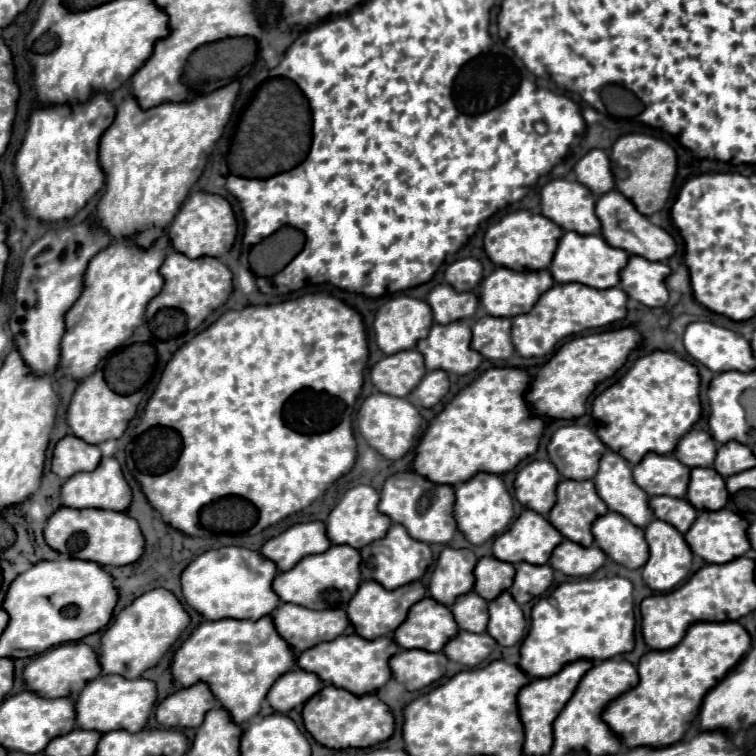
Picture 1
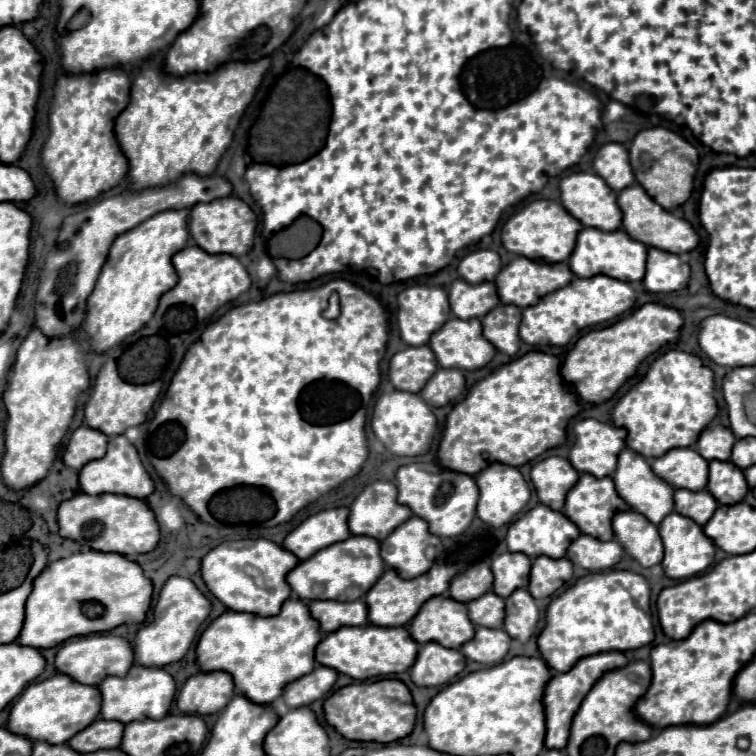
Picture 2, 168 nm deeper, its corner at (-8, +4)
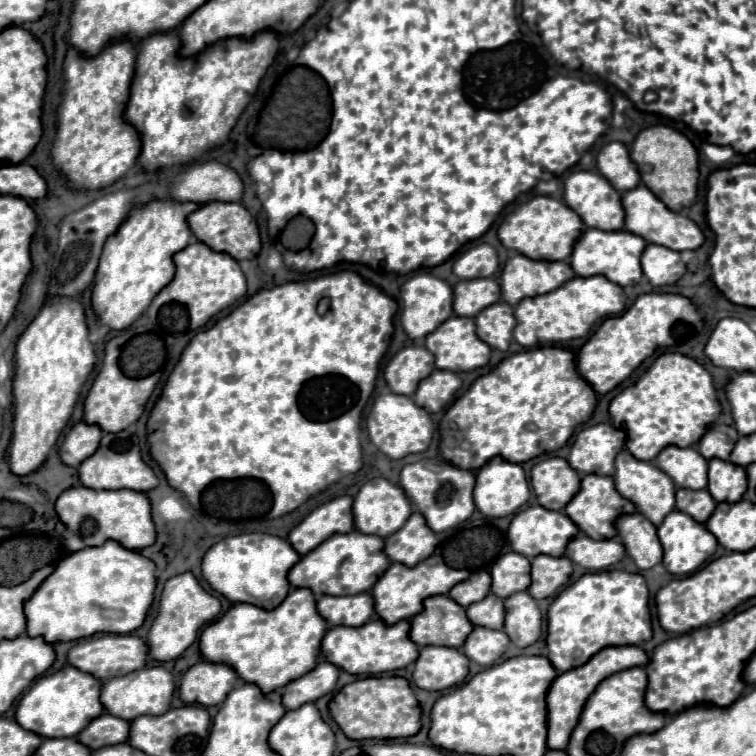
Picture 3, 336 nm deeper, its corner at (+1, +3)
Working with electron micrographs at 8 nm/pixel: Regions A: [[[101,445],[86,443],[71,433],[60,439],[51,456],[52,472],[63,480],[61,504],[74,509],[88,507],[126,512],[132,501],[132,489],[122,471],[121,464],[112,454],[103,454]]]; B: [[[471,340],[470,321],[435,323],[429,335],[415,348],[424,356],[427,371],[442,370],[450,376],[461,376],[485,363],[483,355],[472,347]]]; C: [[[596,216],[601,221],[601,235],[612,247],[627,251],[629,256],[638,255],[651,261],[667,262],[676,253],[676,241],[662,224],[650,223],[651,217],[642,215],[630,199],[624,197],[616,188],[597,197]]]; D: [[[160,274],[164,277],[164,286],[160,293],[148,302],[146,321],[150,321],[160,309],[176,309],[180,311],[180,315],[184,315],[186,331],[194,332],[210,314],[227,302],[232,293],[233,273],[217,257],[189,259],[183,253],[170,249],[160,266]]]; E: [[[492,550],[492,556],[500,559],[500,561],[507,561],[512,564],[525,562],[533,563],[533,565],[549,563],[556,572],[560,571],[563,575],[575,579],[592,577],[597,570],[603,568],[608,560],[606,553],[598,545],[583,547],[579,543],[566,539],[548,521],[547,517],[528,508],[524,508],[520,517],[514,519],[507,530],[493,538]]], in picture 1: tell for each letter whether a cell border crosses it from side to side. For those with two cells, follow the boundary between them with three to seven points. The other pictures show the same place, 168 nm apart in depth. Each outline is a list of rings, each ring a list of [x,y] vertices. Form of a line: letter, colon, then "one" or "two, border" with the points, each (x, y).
A: two, border (102, 453), (99, 462), (92, 470), (80, 470), (64, 481)
B: one
C: one
D: one
E: two, border (564, 537), (551, 552), (548, 559), (549, 562)

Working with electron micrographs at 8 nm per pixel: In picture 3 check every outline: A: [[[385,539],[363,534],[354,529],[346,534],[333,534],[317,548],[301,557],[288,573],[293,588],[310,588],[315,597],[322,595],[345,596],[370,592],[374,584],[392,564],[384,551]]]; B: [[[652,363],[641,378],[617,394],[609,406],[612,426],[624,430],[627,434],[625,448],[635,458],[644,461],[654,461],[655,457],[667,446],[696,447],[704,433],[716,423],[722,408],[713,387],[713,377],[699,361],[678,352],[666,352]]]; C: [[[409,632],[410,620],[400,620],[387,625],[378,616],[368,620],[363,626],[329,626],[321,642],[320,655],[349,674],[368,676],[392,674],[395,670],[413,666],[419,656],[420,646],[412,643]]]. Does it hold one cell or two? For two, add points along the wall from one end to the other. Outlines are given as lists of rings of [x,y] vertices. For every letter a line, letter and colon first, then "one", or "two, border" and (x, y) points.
A: one
B: one
C: one

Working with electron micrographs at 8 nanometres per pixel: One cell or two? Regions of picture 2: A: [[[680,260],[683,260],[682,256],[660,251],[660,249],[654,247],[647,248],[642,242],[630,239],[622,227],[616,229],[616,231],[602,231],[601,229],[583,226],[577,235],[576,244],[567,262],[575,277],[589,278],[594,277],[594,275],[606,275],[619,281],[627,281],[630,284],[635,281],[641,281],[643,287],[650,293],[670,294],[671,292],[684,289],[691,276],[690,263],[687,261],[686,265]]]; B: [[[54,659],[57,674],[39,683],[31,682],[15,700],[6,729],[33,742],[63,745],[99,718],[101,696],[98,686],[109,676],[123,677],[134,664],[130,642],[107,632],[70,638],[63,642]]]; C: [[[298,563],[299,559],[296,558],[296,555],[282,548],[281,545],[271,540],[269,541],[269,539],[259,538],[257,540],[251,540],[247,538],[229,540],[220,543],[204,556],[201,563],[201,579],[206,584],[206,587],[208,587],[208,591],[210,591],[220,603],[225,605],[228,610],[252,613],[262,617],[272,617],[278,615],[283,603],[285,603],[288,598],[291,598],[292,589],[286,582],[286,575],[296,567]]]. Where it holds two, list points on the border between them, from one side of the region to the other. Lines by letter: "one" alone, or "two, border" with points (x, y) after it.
A: two, border (647, 248), (645, 268), (641, 280)
B: two, border (57, 673), (65, 674), (75, 682), (96, 686)
C: one

